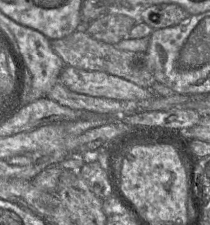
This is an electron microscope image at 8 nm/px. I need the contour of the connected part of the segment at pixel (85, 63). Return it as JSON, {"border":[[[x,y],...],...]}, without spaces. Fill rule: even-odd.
{"border":[[[78,29],[61,39],[51,40],[51,46],[61,57],[65,66],[88,71],[105,72],[129,80],[147,89],[151,89],[156,82],[153,73],[148,68],[146,52],[120,50],[115,45],[93,38],[84,29]]]}

